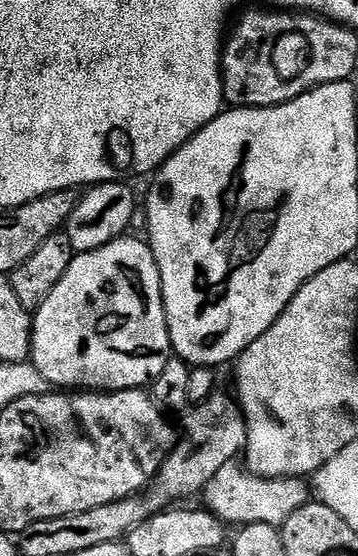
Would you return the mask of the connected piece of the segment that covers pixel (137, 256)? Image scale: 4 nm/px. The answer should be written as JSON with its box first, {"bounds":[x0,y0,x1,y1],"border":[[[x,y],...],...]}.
{"bounds":[29,237,172,393],"border":[[[123,237],[95,251],[83,251],[75,254],[72,265],[68,265],[68,273],[64,273],[60,285],[56,285],[56,289],[52,289],[52,293],[48,293],[48,301],[44,301],[44,305],[33,312],[34,332],[32,333],[32,349],[30,350],[29,362],[33,363],[36,369],[40,369],[40,373],[44,373],[44,377],[50,382],[51,388],[85,389],[90,393],[146,389],[149,388],[156,377],[160,377],[164,365],[168,365],[168,361],[172,357],[172,348],[170,345],[170,330],[166,324],[166,314],[164,313],[162,282],[160,281],[158,266],[154,260],[154,255],[150,252],[149,242],[142,240],[141,243],[138,239],[130,238]]]}

